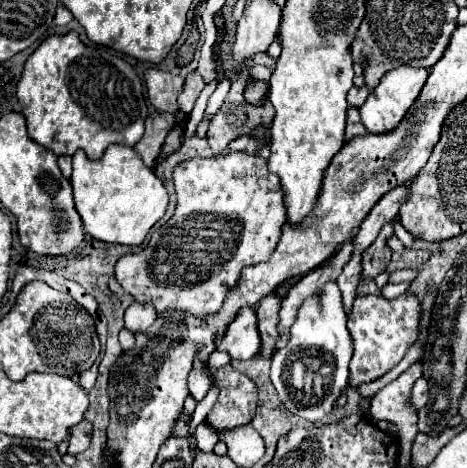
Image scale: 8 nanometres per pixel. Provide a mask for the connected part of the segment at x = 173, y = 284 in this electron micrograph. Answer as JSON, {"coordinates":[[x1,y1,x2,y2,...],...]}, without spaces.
{"coordinates":[[227,152,213,158,197,156,181,162,173,170,173,184,177,190,177,206,175,214,163,226,165,232,143,250,121,256,115,264,115,278,127,294,137,302,153,304,159,314,179,310,197,318,207,318,219,312,229,290,237,286,243,266,265,262,273,254,281,228,287,222,281,184,279,178,267,170,265,158,247,152]]}

